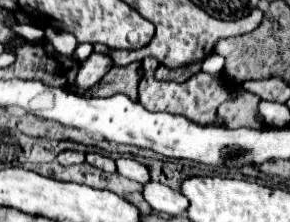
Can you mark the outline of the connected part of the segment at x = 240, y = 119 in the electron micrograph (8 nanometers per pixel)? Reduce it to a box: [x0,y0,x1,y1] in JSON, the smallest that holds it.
[217,89,265,129]

